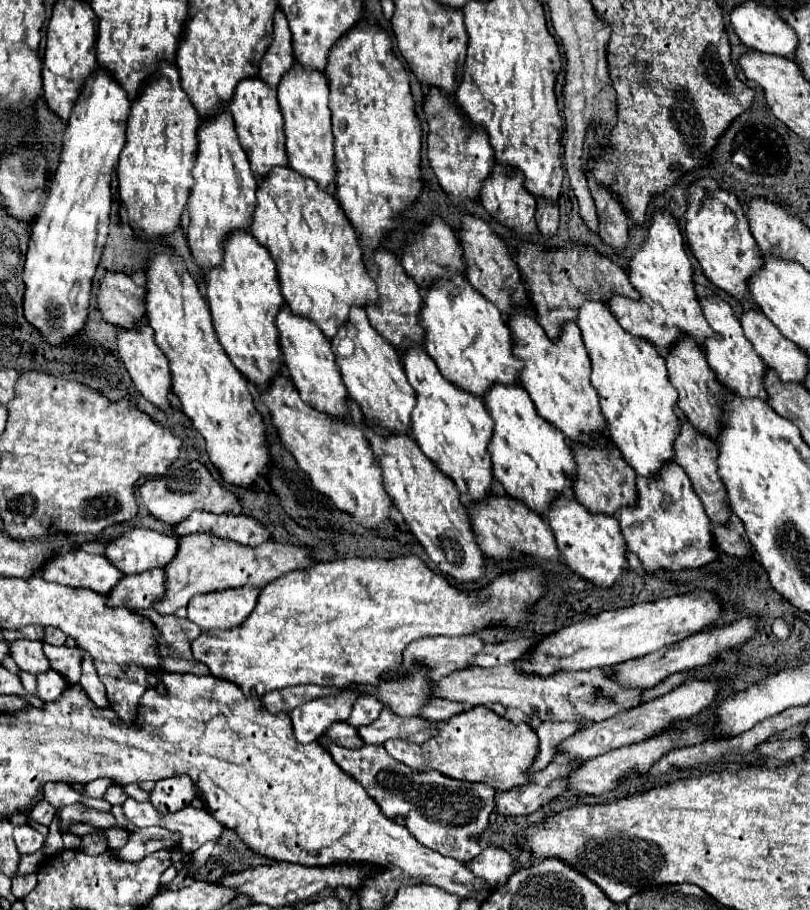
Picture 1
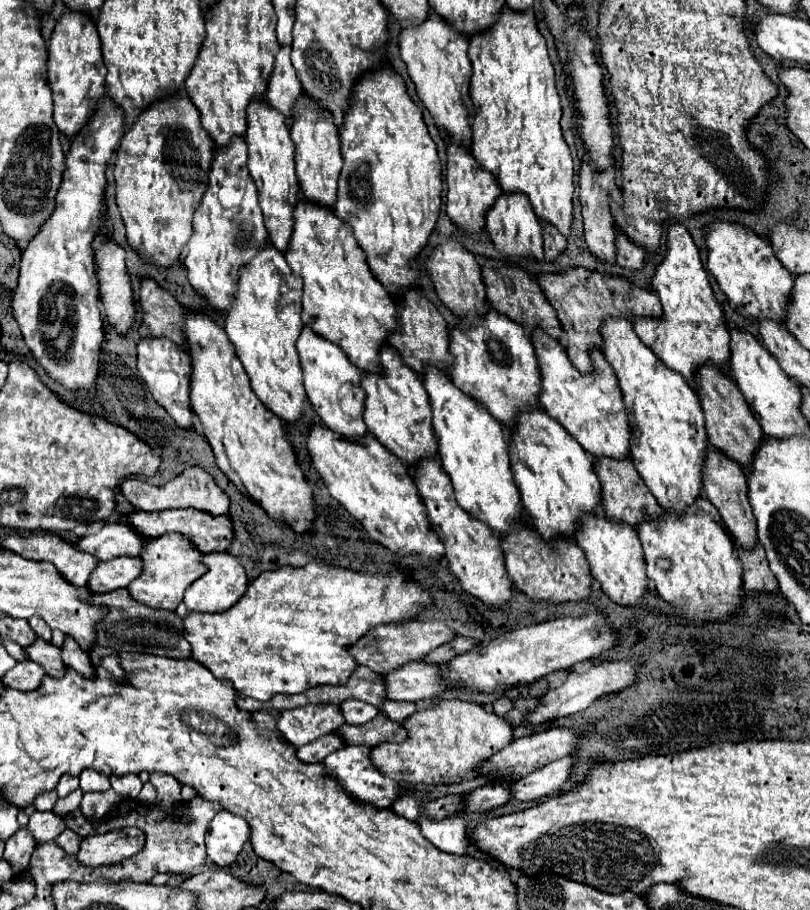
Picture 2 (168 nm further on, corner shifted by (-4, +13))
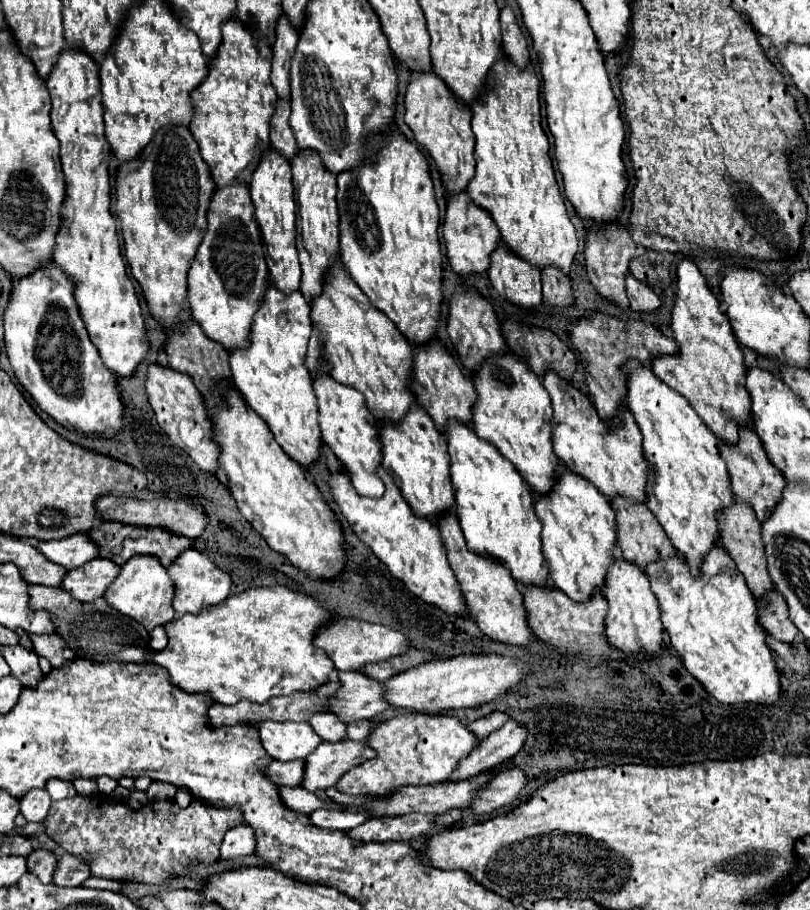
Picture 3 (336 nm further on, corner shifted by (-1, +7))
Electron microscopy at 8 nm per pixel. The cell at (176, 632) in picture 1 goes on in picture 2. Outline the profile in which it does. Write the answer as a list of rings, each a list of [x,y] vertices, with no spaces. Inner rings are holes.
[[[125,588],[107,592],[107,594],[95,594],[91,600],[95,606],[107,606],[109,612],[103,620],[95,626],[97,630],[97,644],[111,648],[113,652],[141,652],[141,654],[155,654],[165,658],[187,658],[189,656],[189,642],[183,636],[181,618],[175,616],[175,612],[169,610],[153,610],[147,608],[141,602],[133,602],[129,592]]]

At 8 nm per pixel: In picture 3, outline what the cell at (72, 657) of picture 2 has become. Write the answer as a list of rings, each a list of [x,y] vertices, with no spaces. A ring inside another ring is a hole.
[[[32,634],[30,638],[34,642],[34,652],[38,656],[48,658],[48,662],[54,668],[62,666],[66,662],[66,656],[74,656],[74,652],[66,646],[66,642],[58,634],[42,634],[42,636]]]

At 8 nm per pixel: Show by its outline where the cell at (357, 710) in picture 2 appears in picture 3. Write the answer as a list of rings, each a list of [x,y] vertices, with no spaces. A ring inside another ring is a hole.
[[[314,714],[310,720],[310,726],[320,734],[322,740],[326,742],[338,742],[346,736],[346,722],[340,718],[334,718],[334,714]]]

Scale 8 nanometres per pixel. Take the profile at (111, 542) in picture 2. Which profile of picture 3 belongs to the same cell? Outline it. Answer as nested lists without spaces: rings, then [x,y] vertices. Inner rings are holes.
[[[76,534],[62,540],[42,542],[38,550],[42,550],[42,554],[46,554],[48,560],[66,566],[68,570],[84,566],[86,562],[98,558],[98,544],[90,542],[88,534]]]

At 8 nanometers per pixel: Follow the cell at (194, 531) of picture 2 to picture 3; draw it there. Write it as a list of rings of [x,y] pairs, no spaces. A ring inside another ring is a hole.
[[[102,522],[88,534],[94,542],[98,542],[100,556],[110,558],[120,566],[136,554],[152,554],[162,562],[162,566],[168,568],[170,562],[174,562],[174,558],[178,558],[178,554],[182,554],[182,550],[194,548],[194,542],[196,542],[194,538],[182,538],[182,534],[170,534],[170,530],[158,530],[158,528],[146,528],[146,526],[126,526],[122,522]]]

